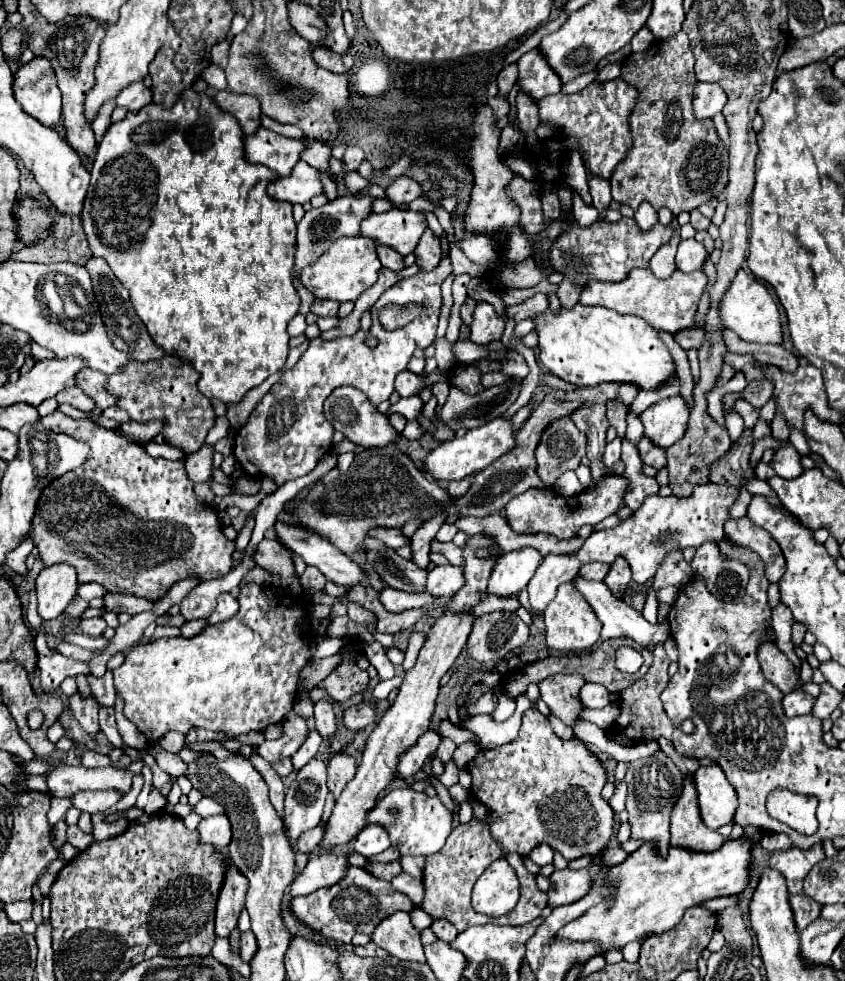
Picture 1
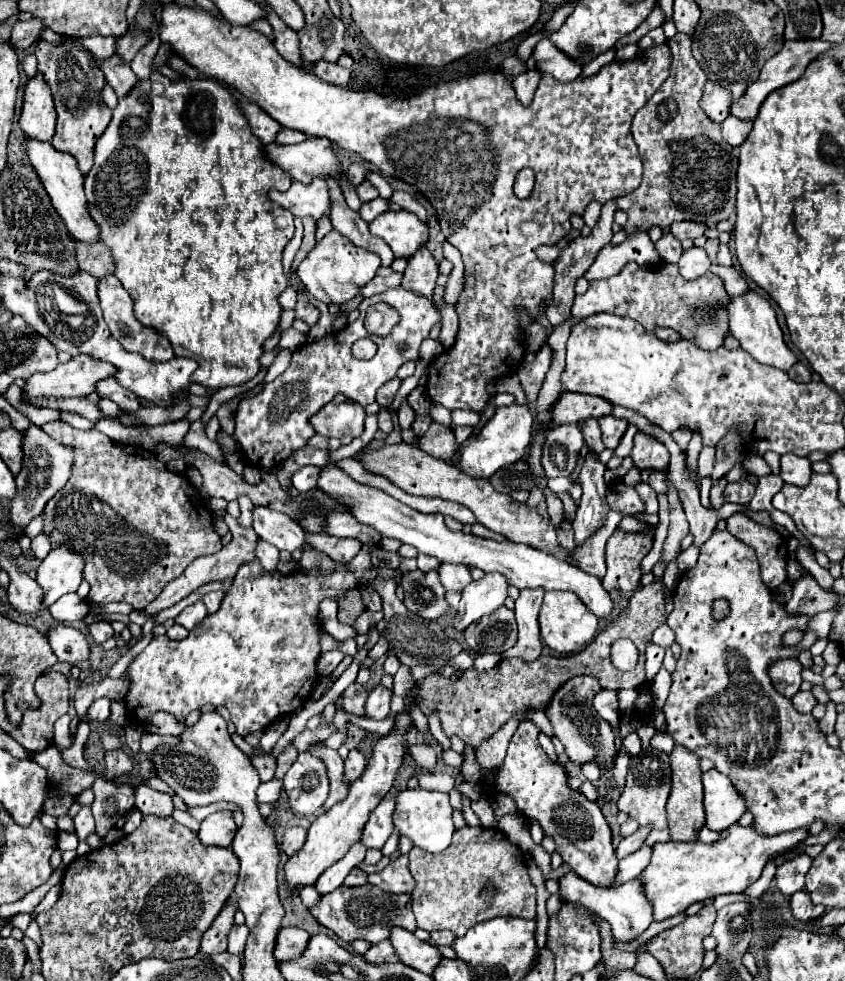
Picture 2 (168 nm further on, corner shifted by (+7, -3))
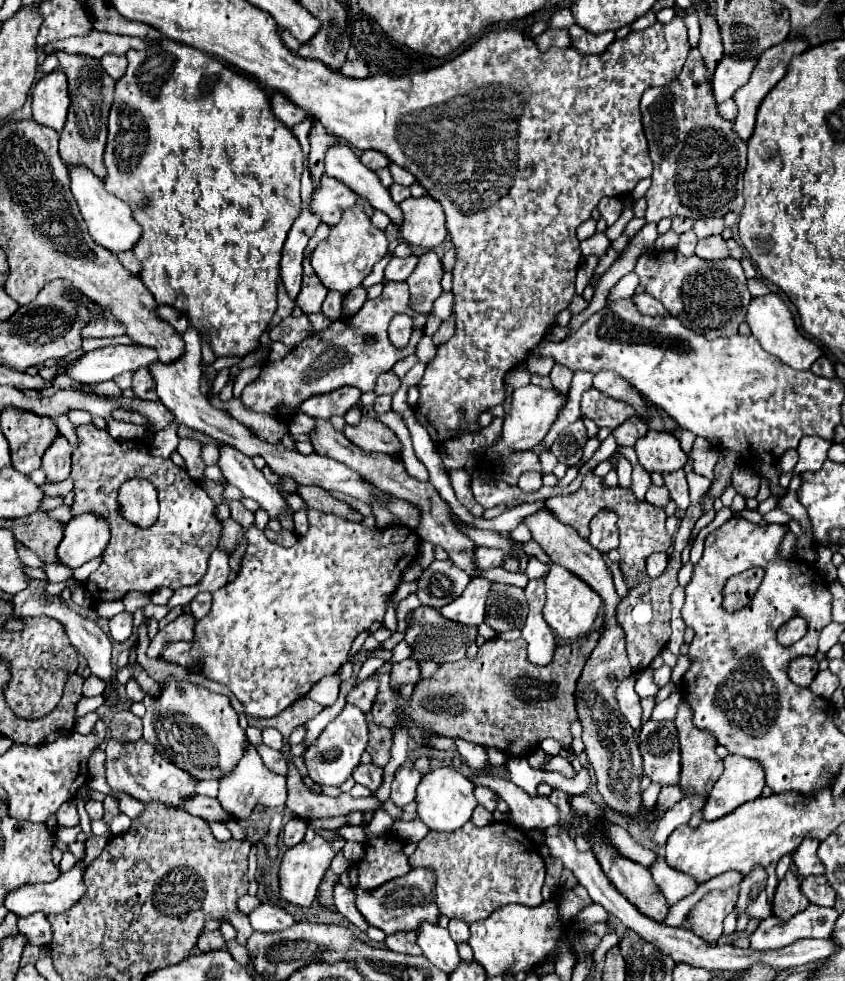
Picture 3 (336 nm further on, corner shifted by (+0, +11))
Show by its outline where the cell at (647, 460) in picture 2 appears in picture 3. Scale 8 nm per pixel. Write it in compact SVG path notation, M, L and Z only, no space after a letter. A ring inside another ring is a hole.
M652 429L644 437L640 437L640 441L636 441L634 449L638 453L640 465L650 473L676 471L682 469L686 463L686 455L680 449L676 437L666 433L652 433Z

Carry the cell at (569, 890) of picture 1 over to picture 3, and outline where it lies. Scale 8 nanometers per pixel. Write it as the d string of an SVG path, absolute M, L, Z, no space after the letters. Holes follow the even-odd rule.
M658 855L648 869L652 873L654 883L662 891L664 899L670 903L678 903L698 887L698 883L692 877L686 877L684 873L676 873L676 869L668 867L662 855Z

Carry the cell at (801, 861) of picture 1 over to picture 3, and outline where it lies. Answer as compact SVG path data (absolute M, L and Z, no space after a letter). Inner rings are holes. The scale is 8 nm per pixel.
M804 841L796 853L792 853L792 861L798 869L800 877L808 877L808 875L822 875L824 873L824 865L820 863L818 855L818 841Z

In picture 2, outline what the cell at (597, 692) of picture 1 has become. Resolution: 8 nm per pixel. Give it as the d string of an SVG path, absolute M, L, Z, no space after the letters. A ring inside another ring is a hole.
M599 691L599 695L595 695L593 699L593 707L595 711L609 721L615 729L619 729L619 703L617 703L617 691Z

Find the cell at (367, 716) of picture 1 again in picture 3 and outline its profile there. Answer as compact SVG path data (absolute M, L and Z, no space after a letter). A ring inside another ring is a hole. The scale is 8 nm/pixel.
M404 659L400 663L394 663L392 665L392 673L390 673L390 687L394 693L400 691L402 683L410 683L414 685L418 681L418 663L414 659Z

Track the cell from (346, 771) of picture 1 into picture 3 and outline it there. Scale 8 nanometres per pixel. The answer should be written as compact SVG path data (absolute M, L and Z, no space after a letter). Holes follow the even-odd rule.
M376 723L368 725L368 753L376 767L384 767L390 759L390 745L392 745L392 731L380 727Z

